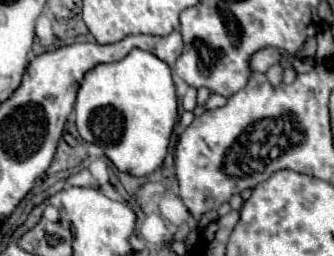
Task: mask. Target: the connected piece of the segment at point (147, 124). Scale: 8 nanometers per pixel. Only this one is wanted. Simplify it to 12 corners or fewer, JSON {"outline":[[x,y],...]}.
{"outline":[[142,49],[86,73],[74,113],[118,171],[162,165],[170,67]]}

